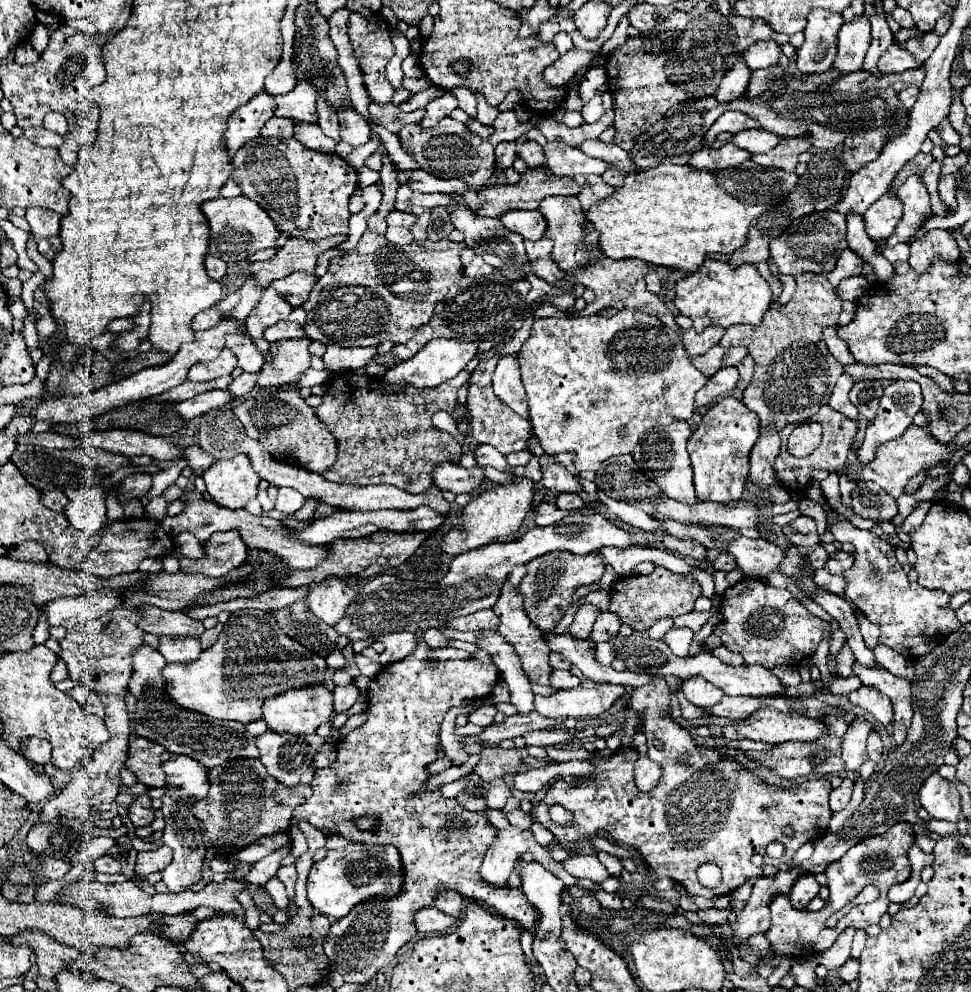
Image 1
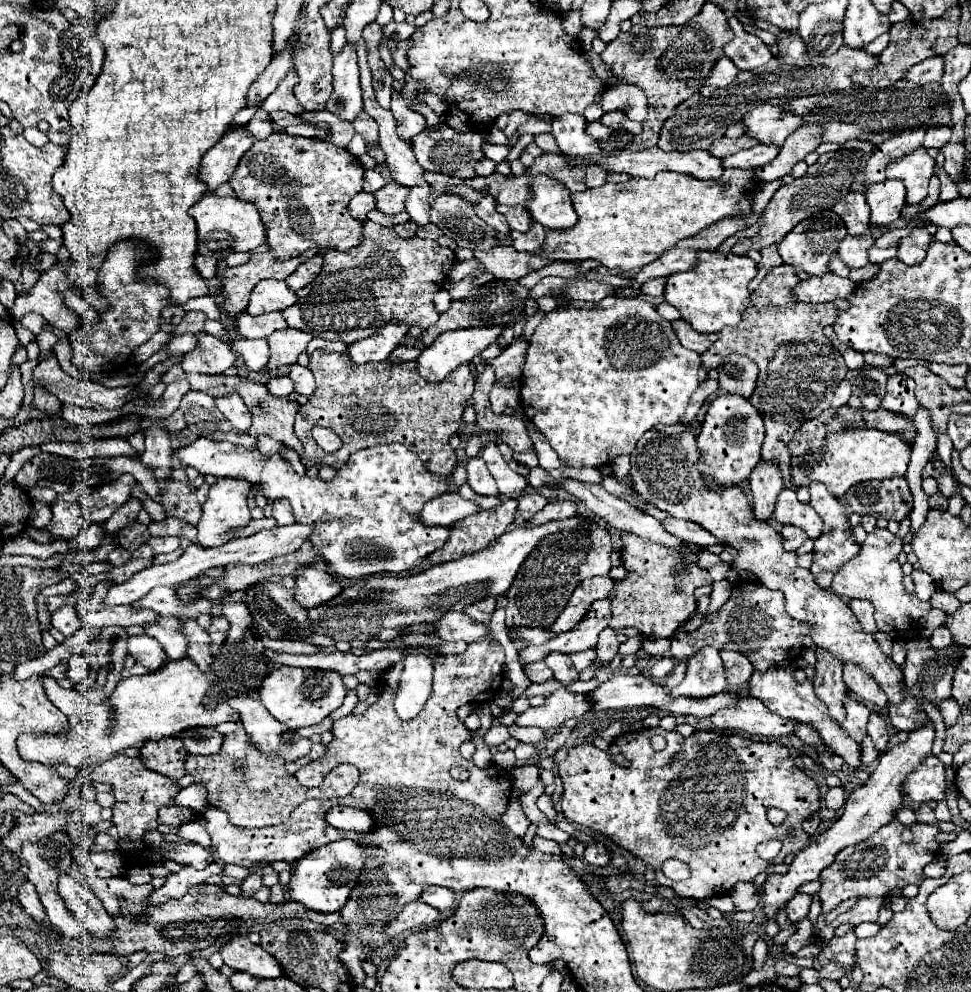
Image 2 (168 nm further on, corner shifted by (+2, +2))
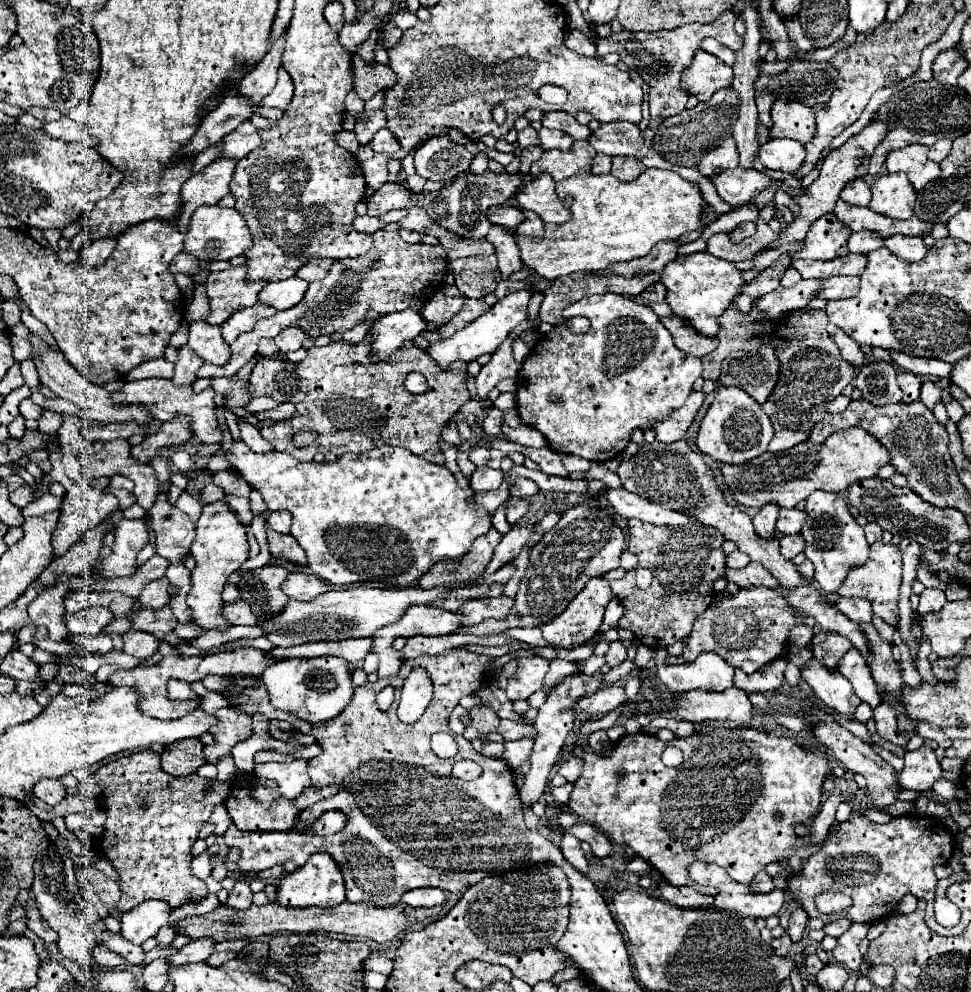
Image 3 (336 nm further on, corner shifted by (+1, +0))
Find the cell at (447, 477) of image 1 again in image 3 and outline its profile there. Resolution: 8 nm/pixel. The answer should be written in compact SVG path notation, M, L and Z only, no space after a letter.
M476 467L476 471L470 477L470 487L474 487L474 491L490 491L500 487L502 481L504 481L504 473L500 469Z

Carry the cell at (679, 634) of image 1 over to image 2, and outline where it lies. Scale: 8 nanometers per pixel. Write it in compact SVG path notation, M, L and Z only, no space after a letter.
M737 581L727 603L711 613L705 623L693 633L677 631L671 637L671 657L683 659L697 653L703 645L713 645L715 649L731 649L743 653L755 671L765 671L777 667L785 661L795 659L803 649L803 637L811 633L811 625L797 621L785 613L783 593L767 589L759 581Z

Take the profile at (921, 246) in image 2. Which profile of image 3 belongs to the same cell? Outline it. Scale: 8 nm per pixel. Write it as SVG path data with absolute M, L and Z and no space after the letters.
M892 235L884 239L884 245L904 261L920 261L926 255L926 247L922 243L922 237L906 237L906 235Z

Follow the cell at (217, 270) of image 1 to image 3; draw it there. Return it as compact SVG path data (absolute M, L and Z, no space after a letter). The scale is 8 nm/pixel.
M180 253L174 257L174 261L170 263L170 271L172 273L184 273L184 275L196 275L200 271L198 267L198 259L194 259L194 255L188 253Z

